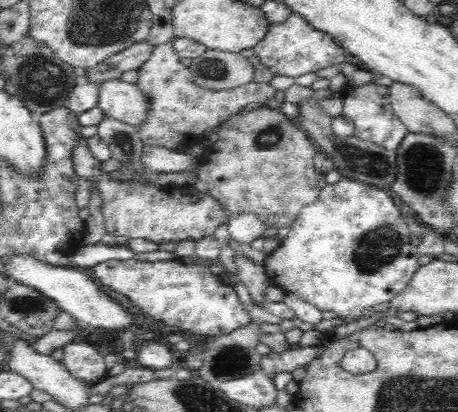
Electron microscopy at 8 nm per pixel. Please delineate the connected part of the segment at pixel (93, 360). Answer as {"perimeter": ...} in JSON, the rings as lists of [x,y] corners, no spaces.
{"perimeter":[[[71,342],[63,348],[61,360],[66,370],[82,382],[102,380],[108,372],[105,365],[105,356],[98,353],[88,343]]]}

